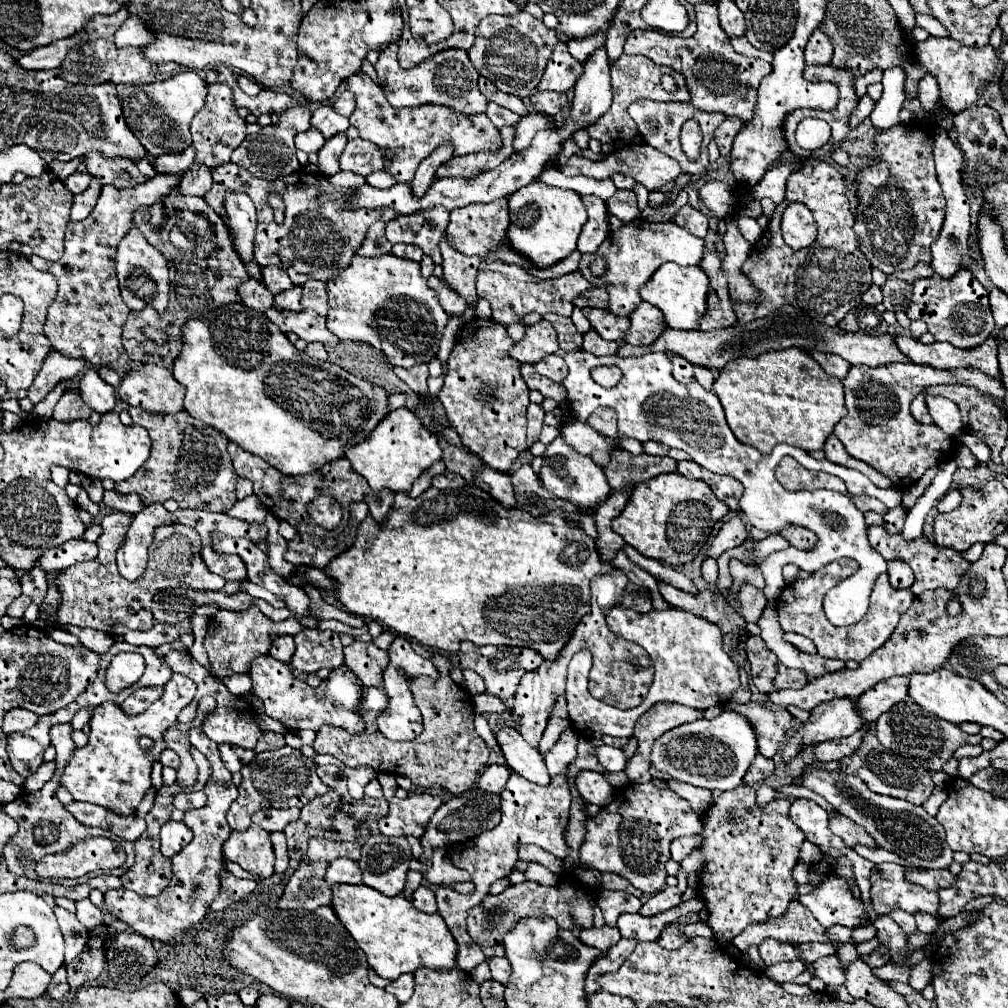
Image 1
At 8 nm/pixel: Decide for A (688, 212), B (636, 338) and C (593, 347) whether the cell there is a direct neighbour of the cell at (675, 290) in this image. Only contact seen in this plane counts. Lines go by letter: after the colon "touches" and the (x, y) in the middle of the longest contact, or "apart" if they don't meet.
A: apart
B: touches (658, 310)
C: apart

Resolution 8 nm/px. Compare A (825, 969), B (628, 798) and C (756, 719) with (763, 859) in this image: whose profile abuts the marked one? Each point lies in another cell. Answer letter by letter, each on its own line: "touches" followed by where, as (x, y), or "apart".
A: apart
B: touches (702, 824)
C: apart

